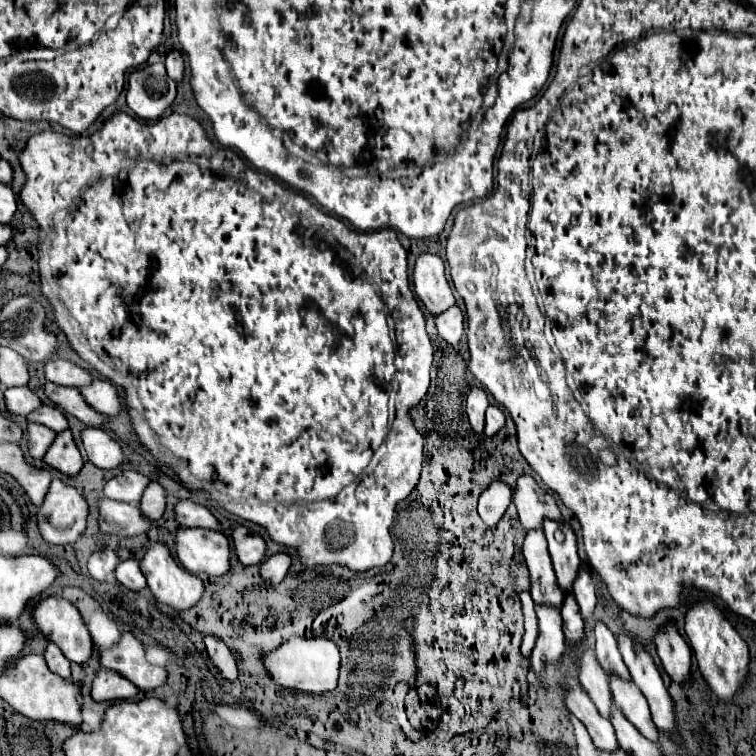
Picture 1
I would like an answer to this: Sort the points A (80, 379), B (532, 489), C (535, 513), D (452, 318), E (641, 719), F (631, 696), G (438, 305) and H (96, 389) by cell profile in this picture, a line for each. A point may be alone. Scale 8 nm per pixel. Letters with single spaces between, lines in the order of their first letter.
A
B C
D
E F
G
H

